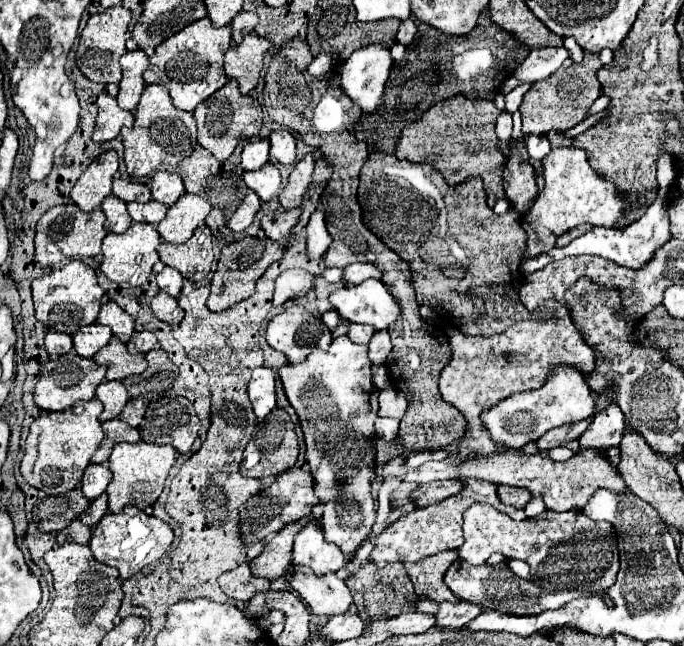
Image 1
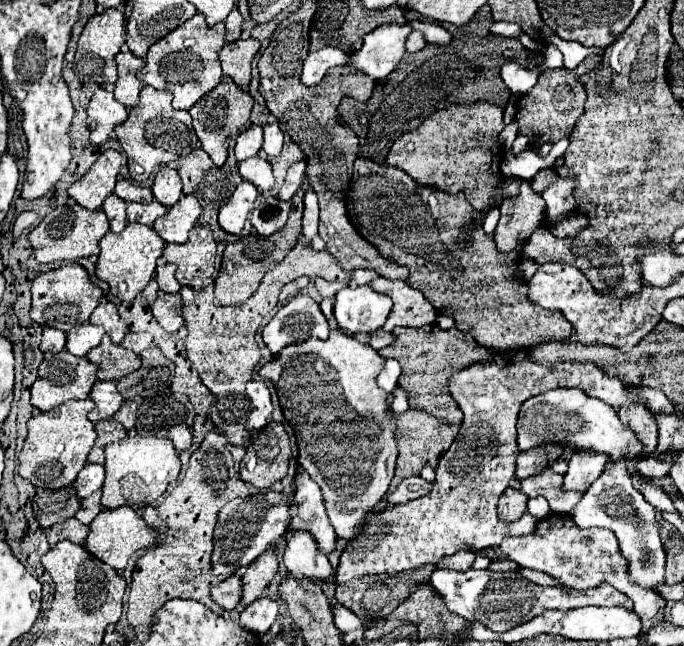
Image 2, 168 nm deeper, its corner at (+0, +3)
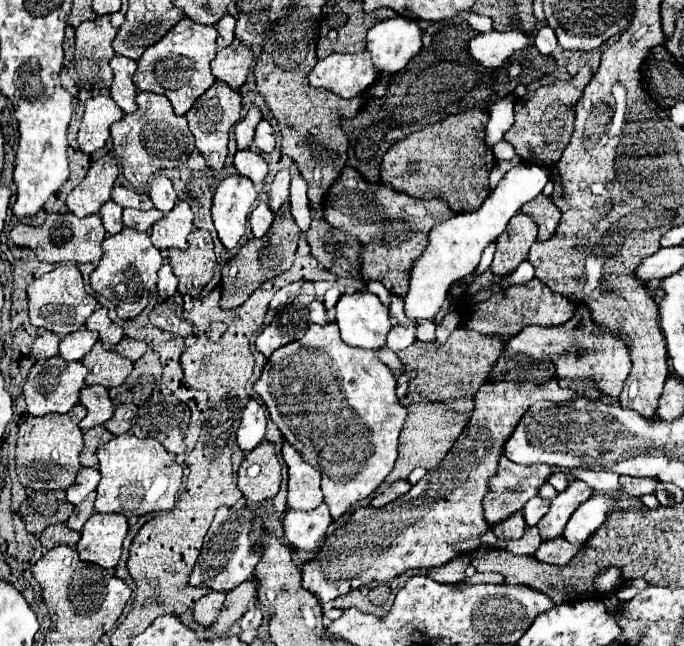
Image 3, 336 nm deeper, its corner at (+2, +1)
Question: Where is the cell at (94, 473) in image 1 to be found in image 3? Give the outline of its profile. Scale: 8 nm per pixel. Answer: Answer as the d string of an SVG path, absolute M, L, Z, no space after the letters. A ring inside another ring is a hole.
M81 467L81 471L77 473L75 483L67 489L69 503L73 503L73 505L81 503L91 491L97 489L99 481L101 481L101 475L99 475L97 469L85 469L85 467Z

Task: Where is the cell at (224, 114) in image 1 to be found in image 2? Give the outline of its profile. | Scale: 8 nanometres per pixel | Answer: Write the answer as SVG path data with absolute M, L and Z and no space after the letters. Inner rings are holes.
M223 77L221 83L211 91L207 93L207 97L203 97L203 101L197 101L189 113L193 117L193 129L201 141L201 149L205 149L205 153L209 153L211 161L221 167L227 159L227 147L229 147L229 141L233 135L239 135L247 121L249 121L249 115L251 115L251 107L253 107L253 99L251 95L237 87L231 77Z

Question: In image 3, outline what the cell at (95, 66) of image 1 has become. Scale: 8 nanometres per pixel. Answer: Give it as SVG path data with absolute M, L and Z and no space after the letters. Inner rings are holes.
M103 15L103 17L97 17L93 21L85 21L77 27L75 55L73 55L73 61L69 65L69 73L79 87L89 89L89 91L99 91L99 89L111 87L113 71L109 67L109 61L115 55L115 51L113 51L115 35L117 35L117 29L111 25L111 15Z

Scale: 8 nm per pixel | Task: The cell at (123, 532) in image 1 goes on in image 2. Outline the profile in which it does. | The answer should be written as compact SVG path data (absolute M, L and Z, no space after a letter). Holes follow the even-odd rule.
M117 507L117 509L103 509L89 525L89 535L85 541L85 549L89 553L93 553L93 557L97 557L99 561L107 563L109 567L113 567L115 571L125 569L127 559L139 551L139 549L149 549L155 543L155 531L151 531L147 527L147 523L129 507Z

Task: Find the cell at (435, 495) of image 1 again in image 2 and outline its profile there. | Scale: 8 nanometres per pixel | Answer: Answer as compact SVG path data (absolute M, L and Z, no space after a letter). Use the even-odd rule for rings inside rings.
M407 477L403 479L397 489L393 493L389 493L387 497L387 503L389 505L395 505L395 503L407 503L415 497L423 497L425 493L431 491L431 483L421 479L421 477Z

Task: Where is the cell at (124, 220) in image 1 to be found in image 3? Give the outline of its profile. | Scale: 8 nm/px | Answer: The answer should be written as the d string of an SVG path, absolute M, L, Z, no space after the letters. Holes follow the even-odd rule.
M107 201L107 203L101 207L99 215L101 215L101 219L103 219L103 225L105 225L107 233L119 233L119 231L125 227L125 225L123 225L123 219L121 219L121 211L123 211L123 207L117 205L115 201Z

